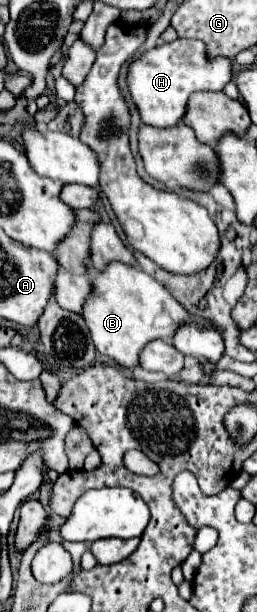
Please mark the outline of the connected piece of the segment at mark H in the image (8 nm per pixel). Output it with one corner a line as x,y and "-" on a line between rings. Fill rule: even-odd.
174,40
156,46
132,62
128,72
128,88
140,110
142,122
158,128
172,128
182,122
188,98
194,92
222,92
232,80
232,62
228,58
208,58
200,40

